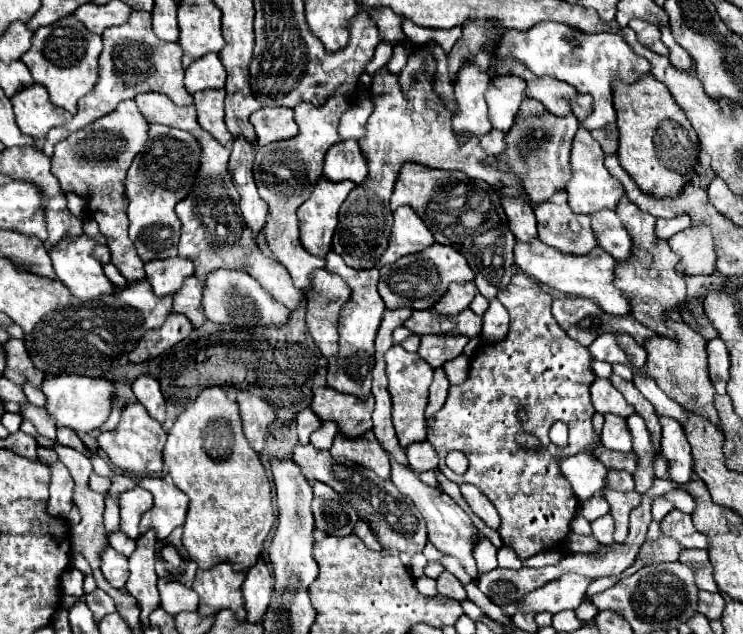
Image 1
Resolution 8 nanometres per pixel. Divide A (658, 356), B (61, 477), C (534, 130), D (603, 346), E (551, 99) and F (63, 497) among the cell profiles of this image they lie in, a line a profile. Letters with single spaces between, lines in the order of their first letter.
A
B F
C
D
E

